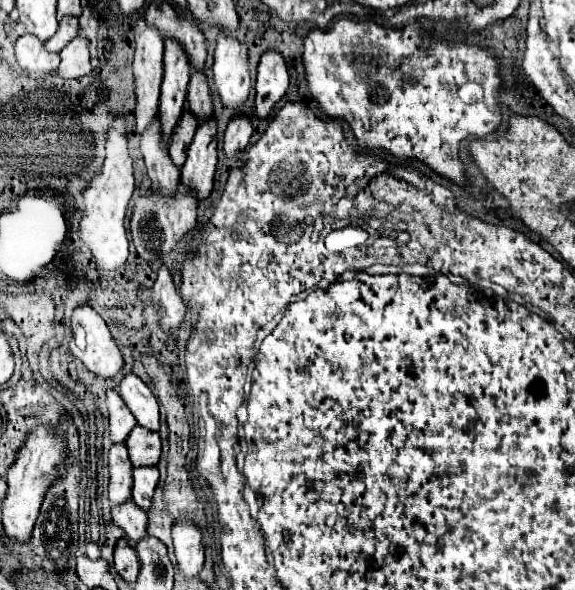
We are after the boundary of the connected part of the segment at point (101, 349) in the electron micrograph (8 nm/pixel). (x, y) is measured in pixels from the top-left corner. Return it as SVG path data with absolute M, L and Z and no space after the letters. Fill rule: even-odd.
M82 304L78 308L74 308L72 312L72 339L69 344L70 352L82 360L82 364L98 374L98 376L104 376L104 378L112 378L120 368L122 368L122 354L106 326L106 322L102 320L102 316L98 316L98 312L88 306L88 304Z

